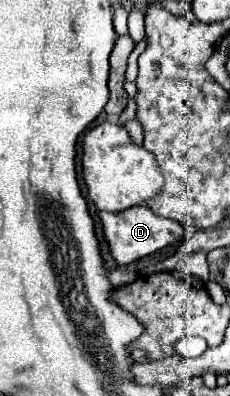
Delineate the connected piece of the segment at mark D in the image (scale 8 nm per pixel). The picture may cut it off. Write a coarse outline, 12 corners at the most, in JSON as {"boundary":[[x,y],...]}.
{"boundary":[[145,204],[99,212],[119,266],[181,242],[179,222]]}

